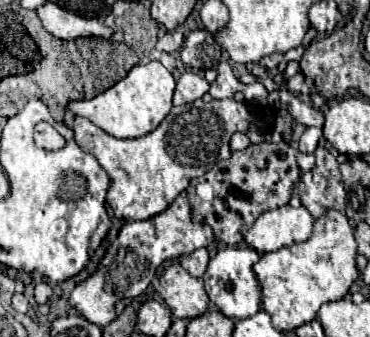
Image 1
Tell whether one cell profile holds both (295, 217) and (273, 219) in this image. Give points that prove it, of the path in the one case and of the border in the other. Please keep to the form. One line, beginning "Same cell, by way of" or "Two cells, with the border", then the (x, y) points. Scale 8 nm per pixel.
Same cell, by way of (284, 218)

